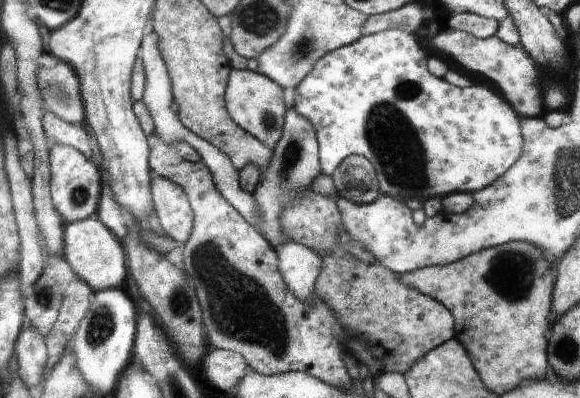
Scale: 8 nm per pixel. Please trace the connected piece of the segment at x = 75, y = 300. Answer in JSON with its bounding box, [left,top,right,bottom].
[45,279,94,371]

